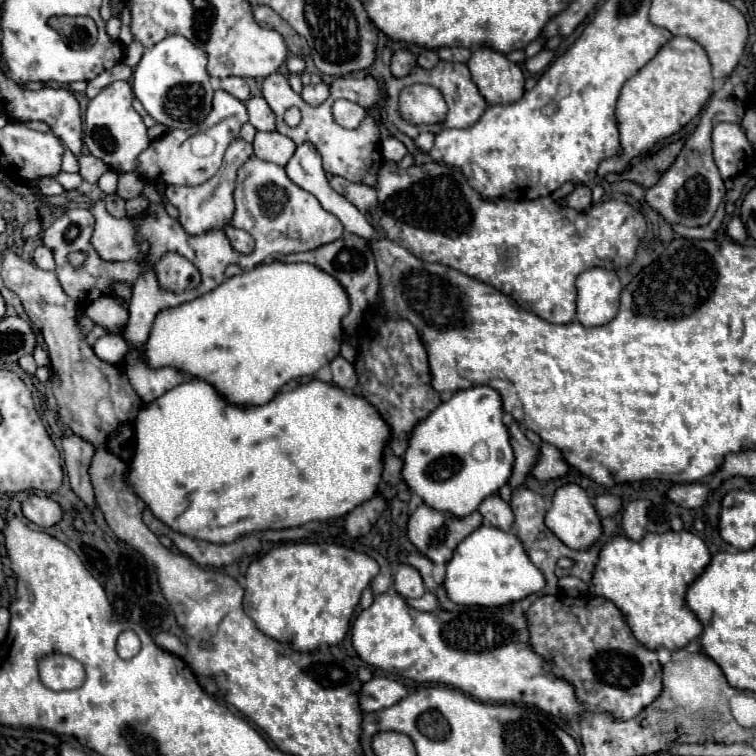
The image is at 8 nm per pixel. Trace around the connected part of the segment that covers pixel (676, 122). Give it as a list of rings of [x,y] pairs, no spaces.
[[[675,37],[651,59],[637,75],[633,75],[621,89],[617,101],[617,121],[621,131],[623,153],[599,163],[597,175],[623,173],[629,161],[649,151],[661,139],[671,137],[685,127],[707,103],[713,93],[713,75],[705,49],[689,37]]]

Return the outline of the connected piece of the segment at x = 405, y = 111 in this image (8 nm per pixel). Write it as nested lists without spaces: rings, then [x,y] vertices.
[[[409,85],[399,93],[399,115],[411,125],[441,123],[447,115],[447,103],[439,89],[431,85]]]

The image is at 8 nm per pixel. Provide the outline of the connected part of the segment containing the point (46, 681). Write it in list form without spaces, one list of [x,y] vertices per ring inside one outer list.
[[[51,653],[39,661],[41,683],[53,691],[77,689],[85,681],[85,669],[69,655]]]

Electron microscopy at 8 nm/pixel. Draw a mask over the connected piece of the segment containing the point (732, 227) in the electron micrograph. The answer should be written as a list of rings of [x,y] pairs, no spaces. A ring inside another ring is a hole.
[[[733,217],[733,219],[729,221],[727,233],[729,233],[731,239],[735,239],[735,241],[739,241],[739,243],[743,243],[743,241],[747,239],[747,231],[743,229],[743,223],[741,223],[739,217]]]

